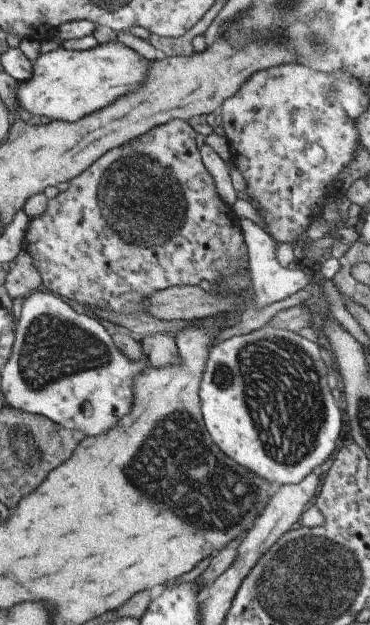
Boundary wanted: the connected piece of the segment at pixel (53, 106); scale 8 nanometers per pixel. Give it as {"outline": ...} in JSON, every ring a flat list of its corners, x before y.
{"outline":[[118,40,98,44,94,48,84,51,65,50,60,47,46,54,40,53,40,58,33,61,32,78,26,82,18,83,16,100,26,112,34,114,35,121,40,116,46,116,50,120,76,122,87,114,94,114,94,112,106,108,108,104,116,102,120,96,126,96,128,92,138,90,144,84,146,72,152,64,154,61,142,60,142,56,136,50,127,47]]}

